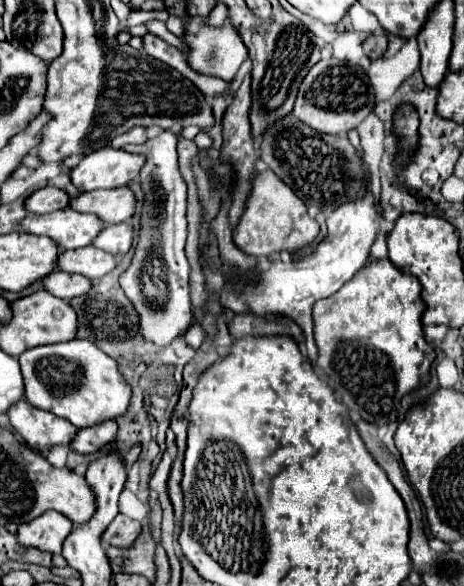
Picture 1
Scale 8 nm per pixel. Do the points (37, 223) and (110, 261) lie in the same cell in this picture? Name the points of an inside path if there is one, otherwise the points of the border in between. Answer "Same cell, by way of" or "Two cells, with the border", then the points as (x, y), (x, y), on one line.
Two cells, with the border (60, 250), (83, 248), (84, 246), (92, 245)

